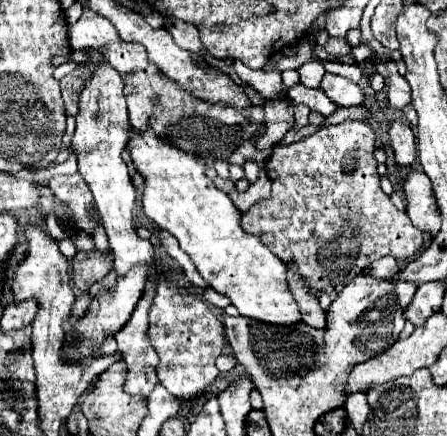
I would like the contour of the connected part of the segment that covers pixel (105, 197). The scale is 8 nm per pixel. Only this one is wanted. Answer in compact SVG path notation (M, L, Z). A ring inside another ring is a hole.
M103 59L101 63L97 63L95 75L85 83L85 89L79 95L77 129L73 135L71 149L79 155L79 173L89 183L89 189L101 213L103 227L109 237L109 249L115 255L117 275L125 275L137 263L153 263L155 259L155 249L151 241L141 239L135 233L131 221L135 187L127 173L127 165L121 159L121 151L127 143L127 133L129 133L129 119L127 119L127 105L123 95L123 79L107 63L107 59ZM93 115L99 115L99 119L93 119Z

